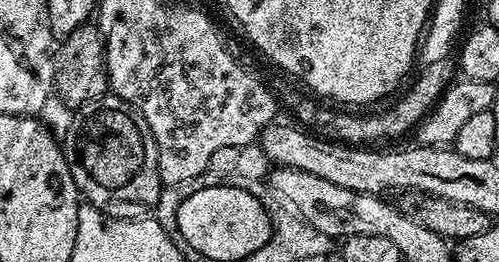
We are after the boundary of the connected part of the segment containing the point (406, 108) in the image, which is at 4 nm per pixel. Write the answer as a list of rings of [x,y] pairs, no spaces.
[[[451,56],[439,60],[433,64],[428,64],[421,67],[418,70],[419,74],[415,78],[414,82],[405,87],[406,92],[401,96],[400,100],[396,101],[390,108],[378,112],[376,114],[366,114],[370,112],[362,112],[360,116],[356,116],[354,112],[346,112],[350,114],[338,114],[334,110],[328,108],[322,108],[322,105],[317,99],[306,95],[293,81],[282,77],[272,84],[273,93],[277,96],[279,103],[290,112],[292,112],[294,119],[303,129],[309,130],[317,137],[327,138],[330,141],[345,142],[347,145],[363,145],[363,144],[376,144],[378,140],[392,140],[394,138],[400,138],[406,135],[409,131],[415,131],[419,123],[426,118],[426,115],[433,110],[435,103],[441,101],[442,95],[445,93],[447,87],[451,85],[451,82],[457,75],[457,61]]]

